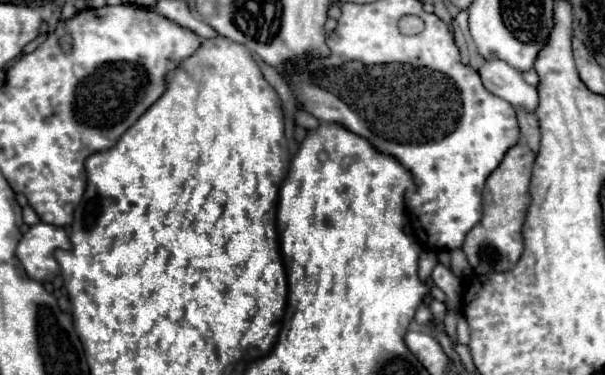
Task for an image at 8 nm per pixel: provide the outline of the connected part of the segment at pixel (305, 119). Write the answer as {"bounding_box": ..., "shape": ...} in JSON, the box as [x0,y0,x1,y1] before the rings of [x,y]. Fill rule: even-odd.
{"bounding_box":[295,111,321,129],"shape":[[[297,111],[295,113],[295,121],[297,121],[297,125],[301,125],[301,127],[305,127],[305,129],[317,129],[321,123],[313,117],[313,115],[309,115],[307,111],[303,113],[303,111]]]}

